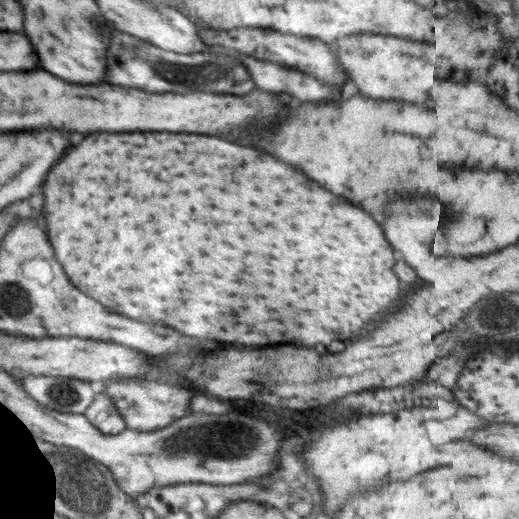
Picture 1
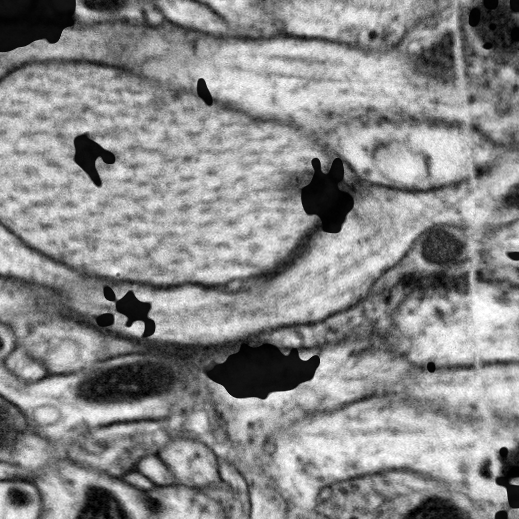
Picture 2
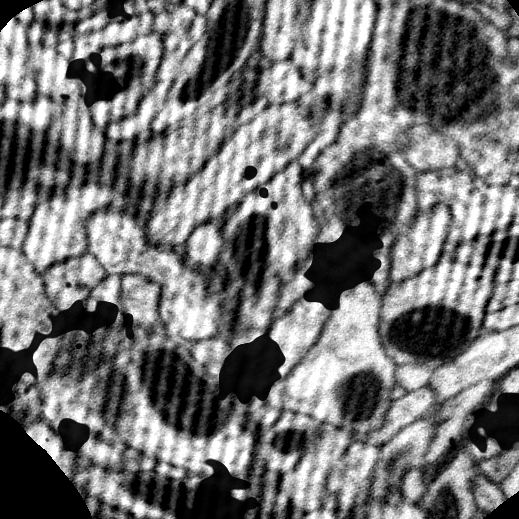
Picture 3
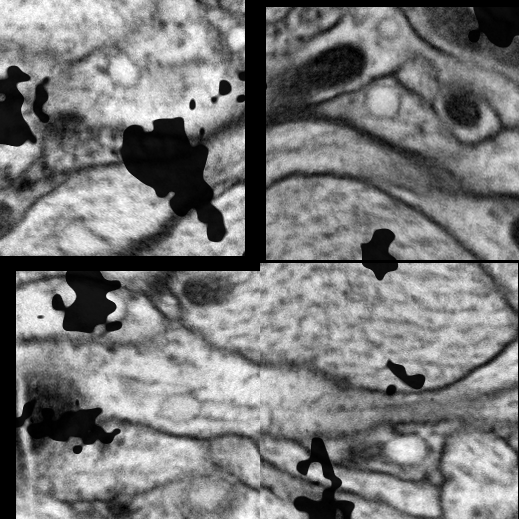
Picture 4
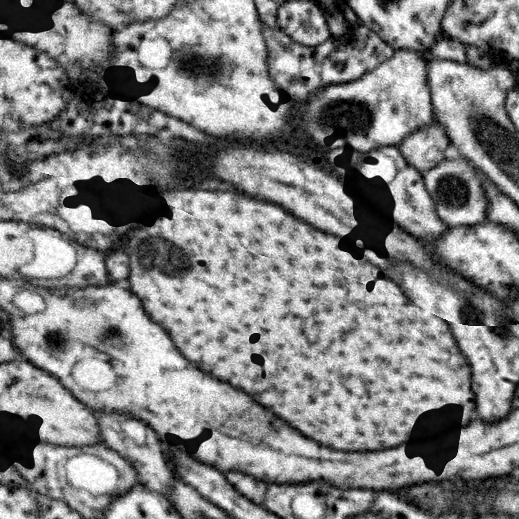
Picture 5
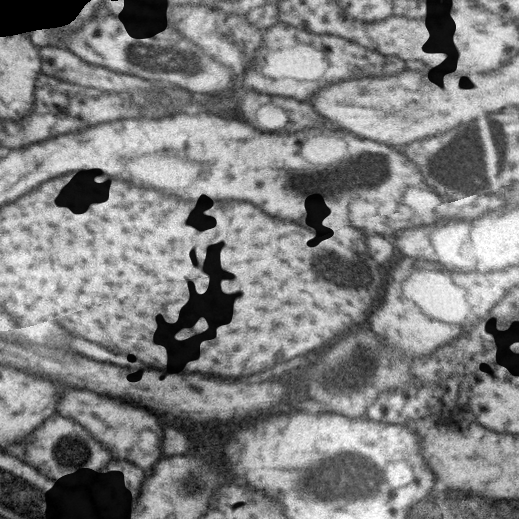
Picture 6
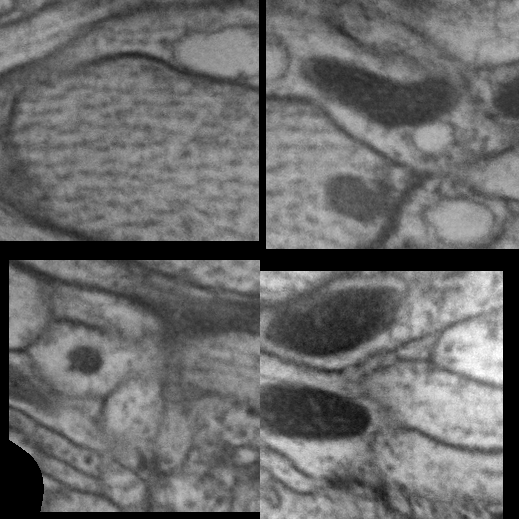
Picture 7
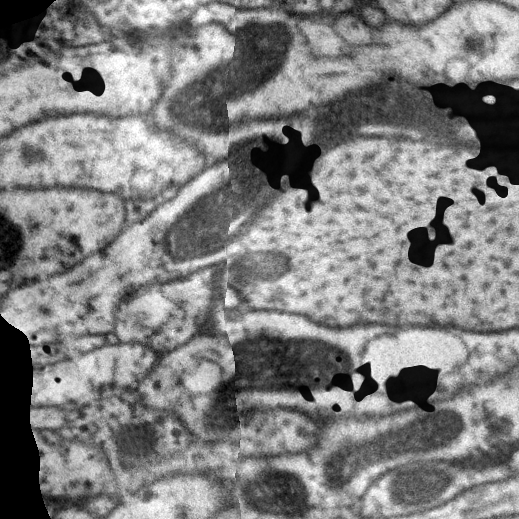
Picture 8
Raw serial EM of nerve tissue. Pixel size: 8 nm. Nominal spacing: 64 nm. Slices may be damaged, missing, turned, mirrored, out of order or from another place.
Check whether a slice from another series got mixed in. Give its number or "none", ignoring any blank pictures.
3

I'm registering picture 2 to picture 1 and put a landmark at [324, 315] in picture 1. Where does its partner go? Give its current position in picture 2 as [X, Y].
[245, 247]

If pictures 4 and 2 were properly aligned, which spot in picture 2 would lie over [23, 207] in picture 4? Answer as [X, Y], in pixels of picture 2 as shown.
[412, 254]

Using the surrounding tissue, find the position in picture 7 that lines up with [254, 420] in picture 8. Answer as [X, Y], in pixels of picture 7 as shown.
[403, 60]

